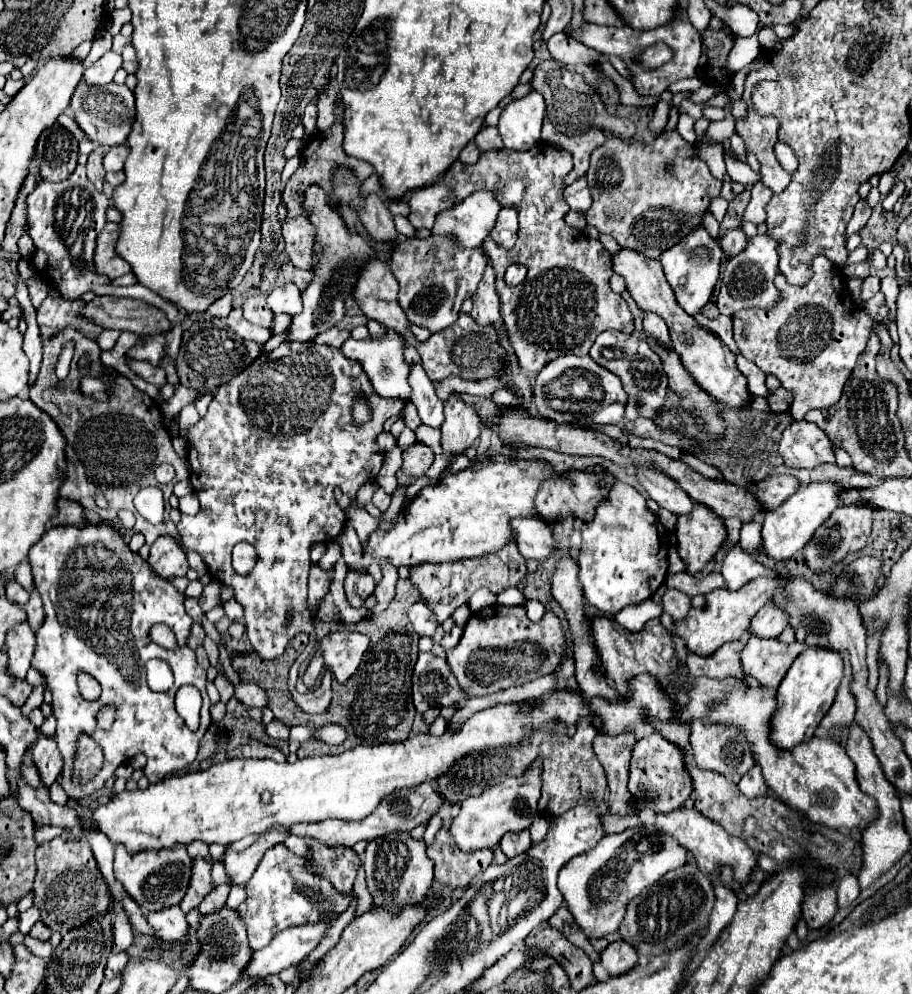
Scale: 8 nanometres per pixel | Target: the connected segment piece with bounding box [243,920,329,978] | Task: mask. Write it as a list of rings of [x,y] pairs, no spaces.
[[[323,920],[321,924],[313,926],[293,926],[283,930],[273,938],[273,942],[257,952],[251,954],[249,964],[245,966],[243,976],[247,978],[267,978],[271,974],[279,974],[281,970],[295,966],[307,956],[325,936],[329,922]]]

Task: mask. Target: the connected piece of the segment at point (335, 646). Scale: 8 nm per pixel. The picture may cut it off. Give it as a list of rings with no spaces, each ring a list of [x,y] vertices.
[[[331,632],[327,634],[315,656],[311,658],[303,682],[311,688],[319,674],[331,672],[339,684],[345,684],[359,668],[365,650],[369,648],[369,638],[359,632]]]

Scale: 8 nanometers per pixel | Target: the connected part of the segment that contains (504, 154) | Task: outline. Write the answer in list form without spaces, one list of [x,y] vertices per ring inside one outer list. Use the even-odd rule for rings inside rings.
[[[539,144],[527,152],[513,152],[505,148],[481,152],[475,164],[463,164],[457,160],[453,170],[449,170],[443,178],[455,192],[457,202],[477,190],[497,190],[501,206],[517,206],[519,210],[519,238],[515,246],[505,250],[488,237],[482,248],[497,274],[501,318],[507,328],[509,342],[519,358],[519,366],[529,374],[537,374],[545,362],[561,354],[585,356],[597,334],[603,330],[613,328],[625,334],[633,332],[633,316],[625,300],[609,288],[609,278],[613,274],[611,260],[591,258],[589,264],[589,248],[603,248],[603,244],[569,228],[563,220],[569,210],[563,200],[563,178],[569,174],[571,166],[573,158],[569,158],[565,150],[553,150],[551,146]],[[511,264],[527,266],[527,278],[519,286],[505,284],[503,276]]]

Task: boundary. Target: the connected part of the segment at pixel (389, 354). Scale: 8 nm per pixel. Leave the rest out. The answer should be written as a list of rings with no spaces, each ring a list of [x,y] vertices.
[[[387,332],[381,338],[373,338],[373,336],[365,338],[365,340],[349,338],[341,346],[341,352],[347,358],[357,360],[359,364],[365,366],[365,374],[369,376],[369,380],[371,380],[377,396],[381,396],[381,398],[399,398],[403,404],[407,404],[407,402],[411,402],[411,386],[409,386],[409,380],[407,380],[411,366],[405,362],[405,356],[403,356],[405,346],[407,344],[405,344],[405,340],[399,334]]]

